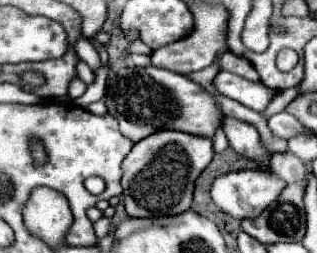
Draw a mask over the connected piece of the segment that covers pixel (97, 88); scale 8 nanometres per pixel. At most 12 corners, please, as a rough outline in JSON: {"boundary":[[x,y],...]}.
{"boundary":[[108,66],[96,72],[96,82],[88,86],[76,106],[86,108],[88,104],[102,100],[104,80]]}

